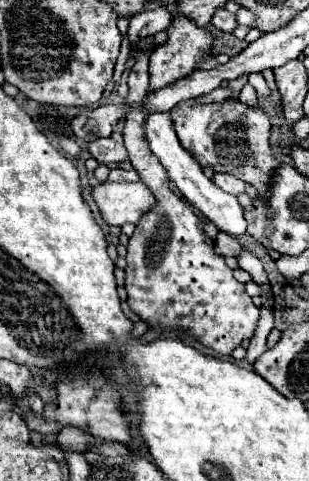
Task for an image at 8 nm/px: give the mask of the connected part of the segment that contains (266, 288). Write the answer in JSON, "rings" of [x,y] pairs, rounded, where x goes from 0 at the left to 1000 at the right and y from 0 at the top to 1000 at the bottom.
{"rings":[[[783,518],[783,526],[764,538],[770,538],[770,555],[803,563],[816,584],[841,597],[841,609],[867,609],[880,617],[880,626],[887,626],[887,613],[880,613],[880,601],[874,601],[874,584],[867,584],[867,572],[861,572],[854,555],[848,555],[848,543],[828,530],[816,530],[803,518]]]}

